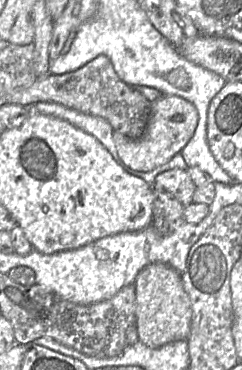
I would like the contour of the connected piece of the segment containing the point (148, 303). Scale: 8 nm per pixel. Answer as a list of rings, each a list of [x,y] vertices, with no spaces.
[[[155,262],[146,265],[136,276],[136,327],[141,342],[151,348],[186,340],[190,334],[192,308],[183,287],[181,274],[173,267]]]

